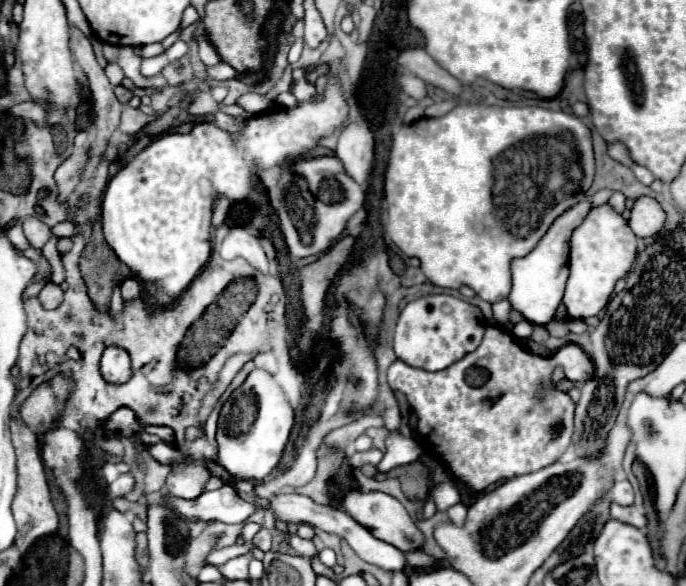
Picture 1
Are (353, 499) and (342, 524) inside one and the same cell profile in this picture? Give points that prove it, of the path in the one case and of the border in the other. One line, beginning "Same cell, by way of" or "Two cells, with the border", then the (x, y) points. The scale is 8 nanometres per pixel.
Two cells, with the border (338, 505), (356, 520), (358, 524), (367, 528), (378, 540), (388, 542), (388, 544), (396, 546), (398, 550), (404, 553)

